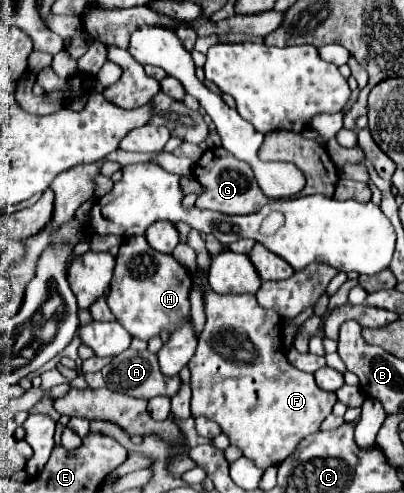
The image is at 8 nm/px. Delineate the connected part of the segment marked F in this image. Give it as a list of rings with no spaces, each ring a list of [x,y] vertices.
[[[212,289],[204,295],[206,325],[198,339],[198,349],[188,363],[192,375],[192,415],[208,417],[222,427],[230,443],[240,447],[244,457],[250,457],[258,467],[280,465],[296,445],[310,433],[320,429],[320,423],[332,413],[336,393],[322,391],[312,373],[298,371],[286,359],[282,345],[282,319],[276,311],[258,305],[254,295],[220,295]]]

